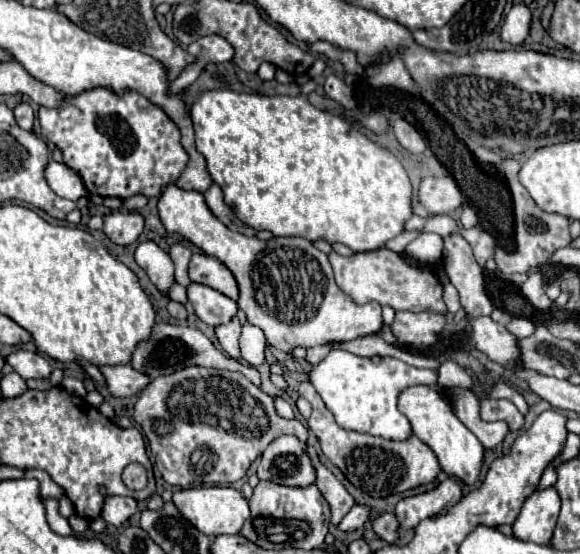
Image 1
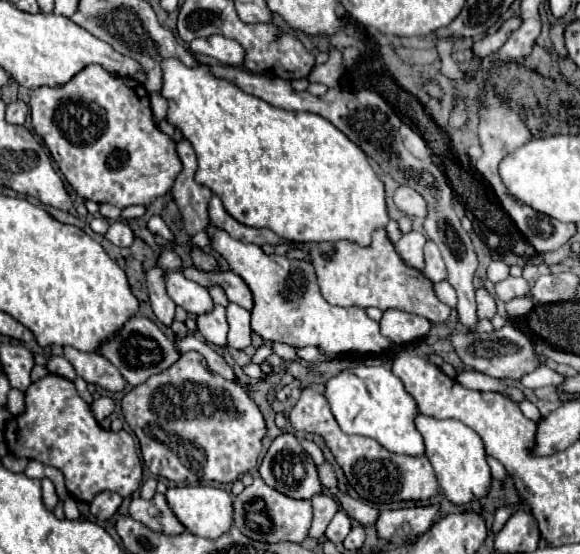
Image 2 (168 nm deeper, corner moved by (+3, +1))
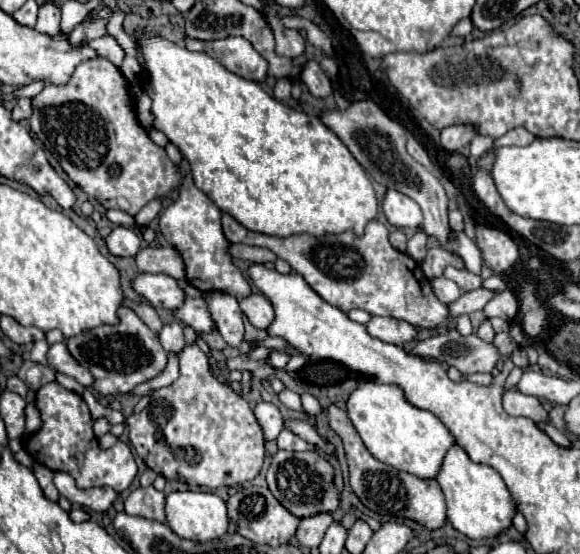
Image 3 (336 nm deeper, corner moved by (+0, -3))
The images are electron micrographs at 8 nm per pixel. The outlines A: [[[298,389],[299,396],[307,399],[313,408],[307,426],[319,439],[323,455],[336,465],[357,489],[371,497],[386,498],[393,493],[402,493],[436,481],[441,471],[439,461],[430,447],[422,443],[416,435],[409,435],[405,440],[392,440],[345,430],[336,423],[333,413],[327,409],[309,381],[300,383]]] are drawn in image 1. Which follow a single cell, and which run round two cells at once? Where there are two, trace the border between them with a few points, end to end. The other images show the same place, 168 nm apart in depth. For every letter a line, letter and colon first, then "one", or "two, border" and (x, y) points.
A: one

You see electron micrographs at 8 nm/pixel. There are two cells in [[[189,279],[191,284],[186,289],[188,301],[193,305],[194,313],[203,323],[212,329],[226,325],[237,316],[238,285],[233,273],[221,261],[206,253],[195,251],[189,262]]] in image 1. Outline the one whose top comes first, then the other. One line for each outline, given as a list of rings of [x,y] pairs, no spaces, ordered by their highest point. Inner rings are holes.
[[[195,251],[188,269],[191,282],[207,285],[231,299],[238,299],[238,285],[233,273],[215,257]]]
[[[192,282],[188,287],[187,298],[193,305],[194,313],[198,319],[209,325],[211,330],[226,325],[237,316],[236,300],[200,283]]]

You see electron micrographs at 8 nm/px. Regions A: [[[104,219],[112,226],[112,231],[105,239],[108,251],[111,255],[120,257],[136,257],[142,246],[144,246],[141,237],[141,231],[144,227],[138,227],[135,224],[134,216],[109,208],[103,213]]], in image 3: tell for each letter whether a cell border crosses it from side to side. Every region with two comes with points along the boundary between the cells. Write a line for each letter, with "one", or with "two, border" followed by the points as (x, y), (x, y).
A: two, border (112, 226), (115, 224), (128, 227), (134, 226), (140, 232)

